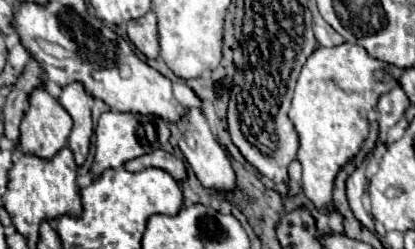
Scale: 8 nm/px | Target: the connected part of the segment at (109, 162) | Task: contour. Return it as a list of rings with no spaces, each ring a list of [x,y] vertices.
[[[105,111],[95,127],[95,163],[93,163],[93,173],[99,177],[105,169],[113,167],[123,167],[125,161],[135,159],[139,155],[151,153],[153,149],[159,147],[157,141],[157,117],[151,115],[139,115],[139,113],[121,113],[121,111]]]

